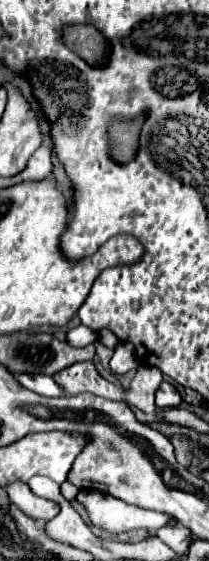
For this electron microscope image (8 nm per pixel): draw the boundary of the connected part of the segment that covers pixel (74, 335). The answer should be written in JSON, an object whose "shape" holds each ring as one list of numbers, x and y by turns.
{"shape":[[79,325,79,327,67,331,67,343,73,345,73,347,81,347,81,345,95,343,95,339,97,339,97,333,93,333,93,331,91,331,89,327,85,327,85,325]]}

